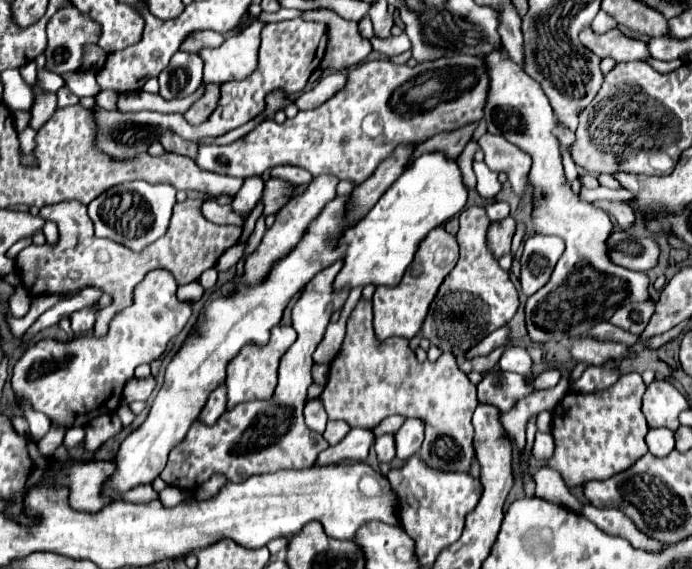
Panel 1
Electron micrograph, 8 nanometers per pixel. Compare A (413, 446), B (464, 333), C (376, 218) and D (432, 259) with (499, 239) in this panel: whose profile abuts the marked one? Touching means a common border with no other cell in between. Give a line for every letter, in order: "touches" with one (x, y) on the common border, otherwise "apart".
A: apart
B: touches (488, 245)
C: apart
D: apart

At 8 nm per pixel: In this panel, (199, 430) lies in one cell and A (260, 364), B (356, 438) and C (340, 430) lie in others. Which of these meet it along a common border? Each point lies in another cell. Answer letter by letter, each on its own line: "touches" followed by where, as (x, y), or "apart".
A: touches (277, 374)
B: touches (319, 454)
C: touches (326, 439)

